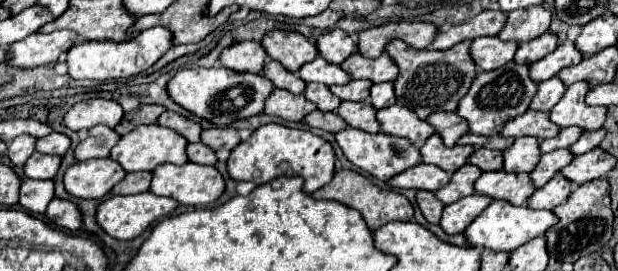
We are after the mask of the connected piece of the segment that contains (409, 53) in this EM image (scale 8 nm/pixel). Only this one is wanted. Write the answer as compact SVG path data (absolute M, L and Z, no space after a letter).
M391 40L387 46L385 46L385 52L389 54L389 58L397 64L399 68L399 76L395 80L395 98L401 106L409 108L409 110L415 110L415 114L425 120L429 114L433 112L453 112L459 104L459 100L467 94L467 88L471 86L471 80L475 78L475 64L471 64L471 58L467 58L467 46L471 44L471 40L467 42L459 42L455 44L453 48L449 50L439 50L439 52L433 52L433 50L417 50L417 48L411 48L409 44L403 44L401 40Z

